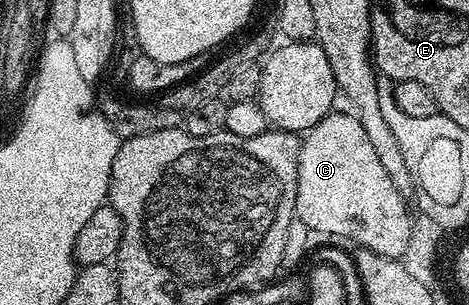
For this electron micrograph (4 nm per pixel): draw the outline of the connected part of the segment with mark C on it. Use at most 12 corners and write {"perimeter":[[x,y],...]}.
{"perimeter":[[358,116],[299,146],[295,215],[402,259],[413,220]]}

